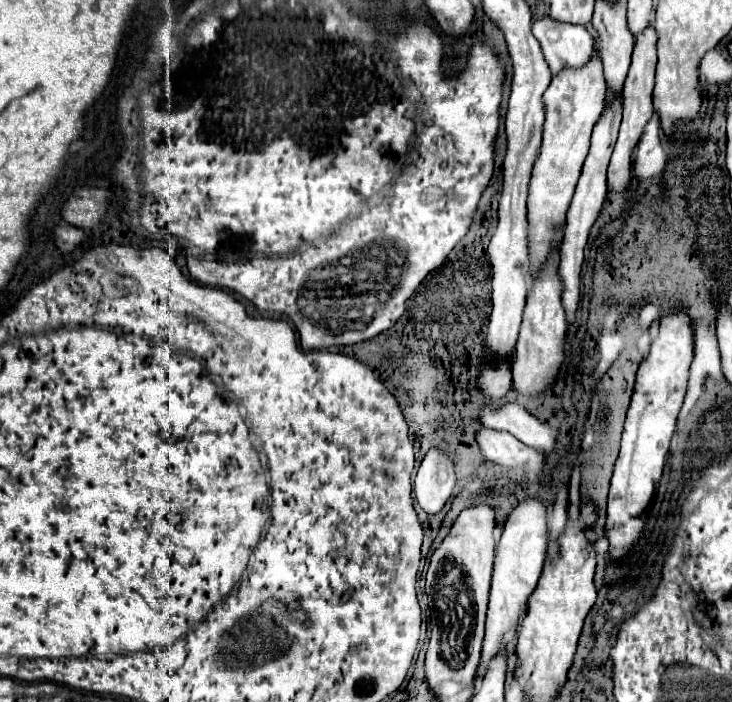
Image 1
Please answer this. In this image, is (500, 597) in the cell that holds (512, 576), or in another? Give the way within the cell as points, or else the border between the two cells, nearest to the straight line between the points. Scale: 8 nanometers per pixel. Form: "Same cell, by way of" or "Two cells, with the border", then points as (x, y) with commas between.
Same cell, by way of (506, 587)

